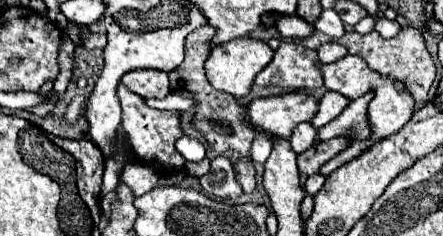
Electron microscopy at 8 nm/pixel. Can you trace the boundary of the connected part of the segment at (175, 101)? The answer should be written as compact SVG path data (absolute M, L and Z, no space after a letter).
M172 92L165 98L161 98L161 100L147 98L147 100L145 100L145 104L147 104L149 108L169 110L169 112L181 112L181 110L189 110L189 108L193 108L193 106L195 106L191 98L185 98L185 96L182 96L177 92Z

